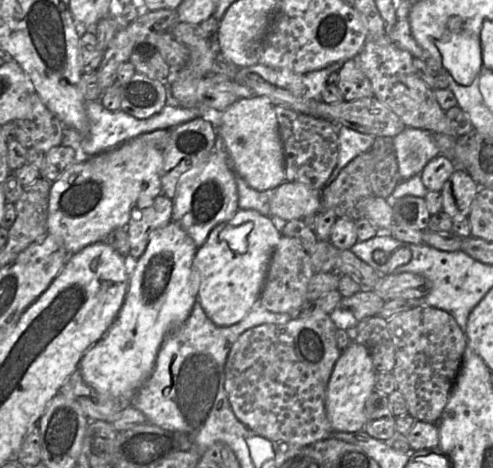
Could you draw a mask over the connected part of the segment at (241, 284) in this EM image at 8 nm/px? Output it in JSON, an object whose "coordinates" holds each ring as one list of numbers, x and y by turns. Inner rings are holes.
{"coordinates":[[239,209,230,220,219,224,210,232,206,242,198,248,194,266,200,275,198,302,214,324,228,327,240,322,259,301,271,257,281,235,270,216,265,216,256,210,242,209]]}

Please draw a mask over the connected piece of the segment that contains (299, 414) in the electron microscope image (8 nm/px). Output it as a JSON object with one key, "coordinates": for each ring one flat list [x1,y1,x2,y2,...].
{"coordinates":[[324,312,291,318,285,324,262,324,246,330,233,344,225,364,224,388,236,418,269,441,308,446,334,433,325,408,326,389,341,355,336,341,338,327]]}

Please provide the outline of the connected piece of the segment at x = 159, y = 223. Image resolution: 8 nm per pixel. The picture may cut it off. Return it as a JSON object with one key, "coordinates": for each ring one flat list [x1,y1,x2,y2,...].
{"coordinates":[[163,194,156,197,149,207,133,208,126,226,129,256,138,259,145,252,153,232,173,221,172,218,173,200]]}

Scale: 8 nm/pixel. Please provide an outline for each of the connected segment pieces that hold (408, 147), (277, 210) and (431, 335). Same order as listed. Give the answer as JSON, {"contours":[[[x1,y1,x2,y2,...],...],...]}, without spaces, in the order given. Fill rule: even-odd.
{"contours":[[[405,128,393,137,400,180,407,180,419,175,424,166,440,155,440,149,431,132]],[[286,180,275,189,270,202,270,216,289,221,317,214,322,208,320,191,299,182]],[[420,305,387,320,395,365,396,389,403,395,410,414,417,421,438,423,448,402,467,347,465,332,448,312]]]}

